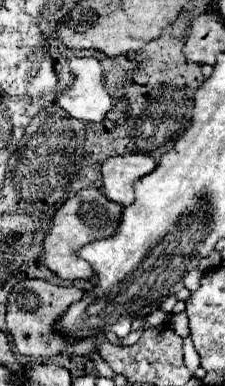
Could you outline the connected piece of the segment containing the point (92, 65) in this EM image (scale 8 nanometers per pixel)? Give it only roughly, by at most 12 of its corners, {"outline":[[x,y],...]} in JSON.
{"outline":[[97,57],[69,59],[75,83],[57,103],[103,121],[113,107]]}

